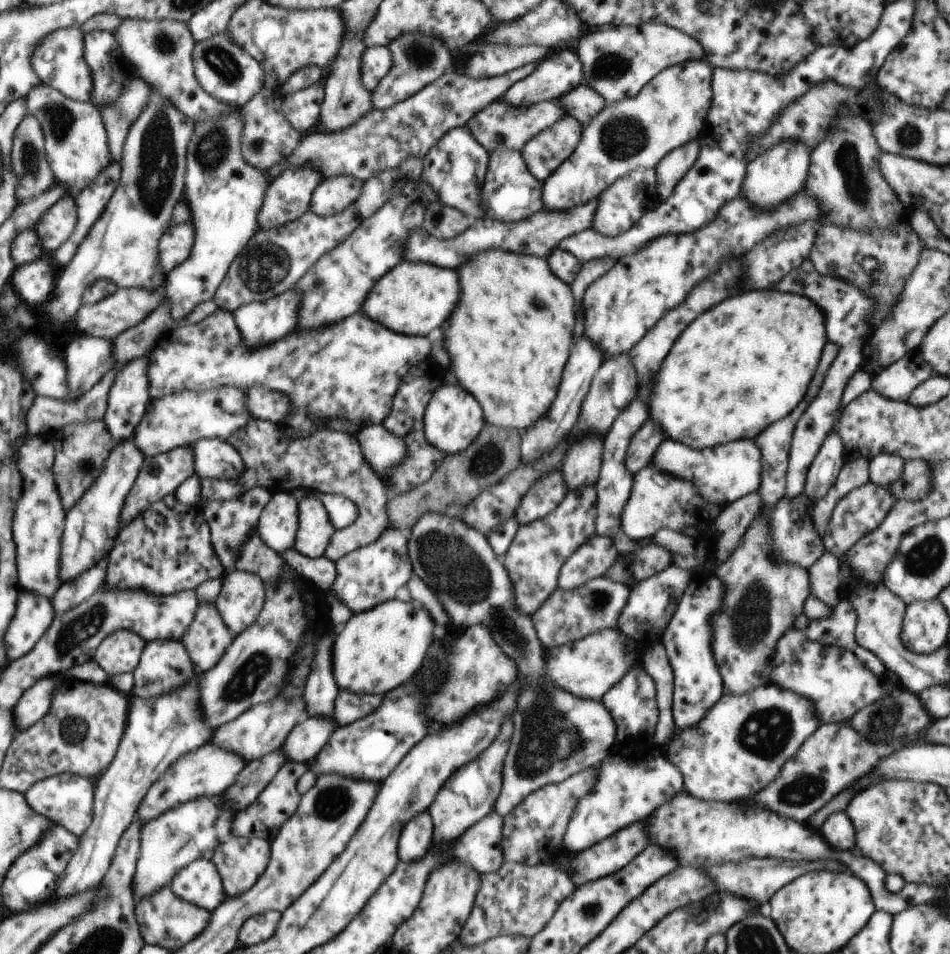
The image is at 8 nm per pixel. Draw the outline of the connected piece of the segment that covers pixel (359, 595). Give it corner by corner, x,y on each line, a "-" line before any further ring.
389,527
368,546
354,550
335,563
336,581
330,592
350,609
352,614
362,613
382,602
396,598
398,589
406,585
414,575
408,558
408,532

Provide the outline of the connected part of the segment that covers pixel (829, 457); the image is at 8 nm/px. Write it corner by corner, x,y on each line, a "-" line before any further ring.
835,427
826,440
822,442
807,473
805,490
803,491
812,502
818,502
826,497
838,474
845,464
845,451
842,436

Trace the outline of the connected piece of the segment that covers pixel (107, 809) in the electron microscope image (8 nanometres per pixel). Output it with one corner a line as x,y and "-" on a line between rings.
196,678
184,690
170,696
148,700
132,698
130,695
130,702
132,718
127,720
128,738
123,738
124,746
120,746
120,754
116,754
112,770
109,768
96,782
91,827
80,837
79,849
71,859
72,866
68,866
68,874
60,878
60,888
53,895
53,900
62,900
66,896
74,898
78,892
100,884
110,868
114,850
118,849
116,846
134,820
138,804
142,802
148,788
154,785
152,782
156,782
174,760
190,750
200,748
200,744
206,744
210,736
215,736
200,718

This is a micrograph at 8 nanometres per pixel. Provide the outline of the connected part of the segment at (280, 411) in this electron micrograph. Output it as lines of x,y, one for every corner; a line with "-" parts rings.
254,386
254,388
245,388
244,390
247,392
247,406
251,410
253,419
282,422
288,416
290,402
284,394
272,392
264,386

